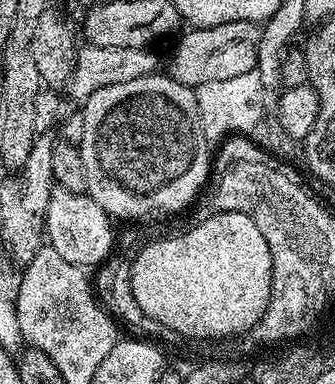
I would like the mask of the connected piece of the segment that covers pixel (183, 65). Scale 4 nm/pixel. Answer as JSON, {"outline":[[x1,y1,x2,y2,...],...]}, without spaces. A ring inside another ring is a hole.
{"outline":[[227,22,219,26,188,29,183,38,178,42,173,54,169,58,166,73,173,81,180,85,187,85,196,89,199,85,209,82,219,82,224,79,237,78,256,69,257,46,260,40,260,27,249,22]]}

